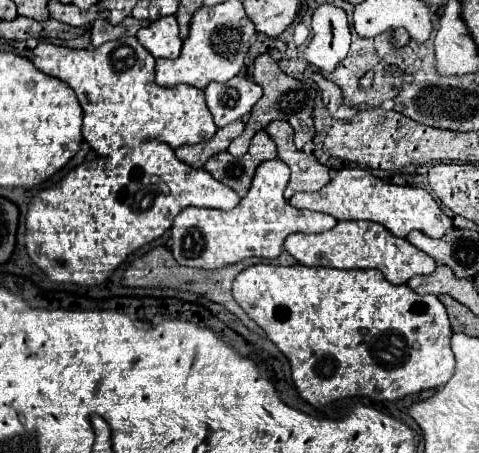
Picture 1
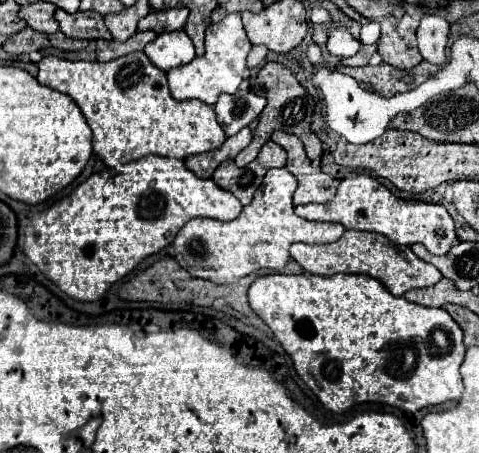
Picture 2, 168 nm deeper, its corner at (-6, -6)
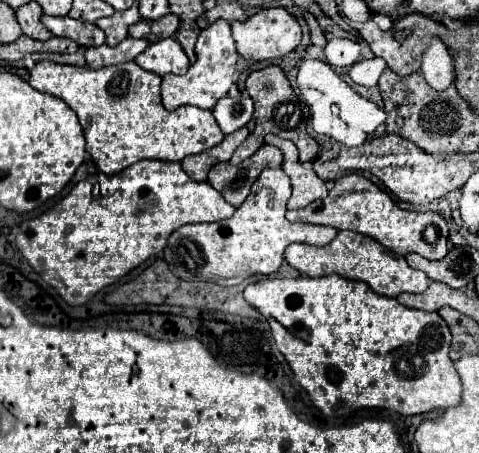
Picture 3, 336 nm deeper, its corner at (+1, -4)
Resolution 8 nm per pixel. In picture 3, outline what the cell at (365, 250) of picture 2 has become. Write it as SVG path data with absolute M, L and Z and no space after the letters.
M352 230L338 232L334 242L330 242L328 246L322 246L322 248L308 246L308 244L290 244L284 252L284 258L292 268L296 268L304 276L338 274L338 276L348 278L348 280L366 282L374 292L384 294L388 298L396 298L402 292L420 294L430 284L430 280L424 272L408 268L404 256L392 256L392 254L384 252L378 242L374 242L362 234L356 234Z

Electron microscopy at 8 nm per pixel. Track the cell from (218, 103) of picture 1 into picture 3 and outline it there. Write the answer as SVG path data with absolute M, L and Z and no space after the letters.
M224 96L218 100L216 108L212 110L214 118L218 120L218 126L224 134L232 134L234 130L246 126L254 114L254 104L250 96Z

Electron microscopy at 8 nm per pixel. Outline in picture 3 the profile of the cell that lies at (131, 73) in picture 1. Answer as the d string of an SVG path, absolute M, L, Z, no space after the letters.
M38 62L30 70L30 86L64 100L78 116L86 136L86 152L102 174L118 174L138 160L180 162L190 154L208 150L224 140L210 110L180 106L168 112L160 100L160 76L140 70L136 62L100 70Z

